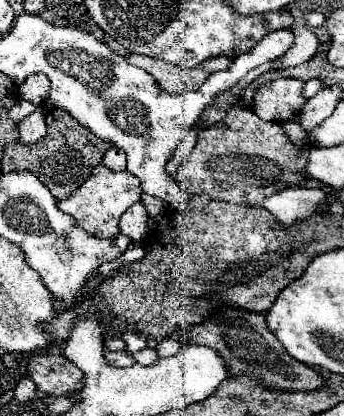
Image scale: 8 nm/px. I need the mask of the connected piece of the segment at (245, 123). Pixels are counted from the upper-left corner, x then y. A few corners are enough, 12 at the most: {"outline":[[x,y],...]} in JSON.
{"outline":[[233,105],[175,181],[253,207],[301,187],[311,145]]}

